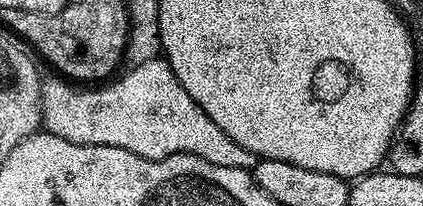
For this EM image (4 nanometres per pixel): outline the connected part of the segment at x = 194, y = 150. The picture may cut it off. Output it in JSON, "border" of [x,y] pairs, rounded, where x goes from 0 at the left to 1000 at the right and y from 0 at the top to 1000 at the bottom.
{"border":[[[374,282],[338,301],[338,320],[305,330],[298,354],[298,369],[279,364],[258,398],[270,408],[201,417],[194,447],[161,383],[109,383],[97,417],[104,636],[158,670],[170,699],[232,699],[310,728],[310,748],[329,748],[350,777],[383,777],[404,748],[440,738],[508,806],[596,825],[608,801],[612,767],[593,748],[593,728],[574,728],[565,689],[546,689],[546,670],[489,573],[461,476],[433,437],[397,291]]]}

